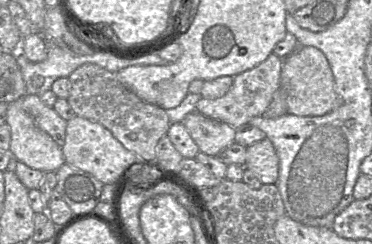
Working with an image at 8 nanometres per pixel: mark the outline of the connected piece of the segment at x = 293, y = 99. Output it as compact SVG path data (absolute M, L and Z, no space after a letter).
M298 46L282 58L280 87L286 92L288 113L298 116L322 116L339 106L331 66L324 53L313 46Z

